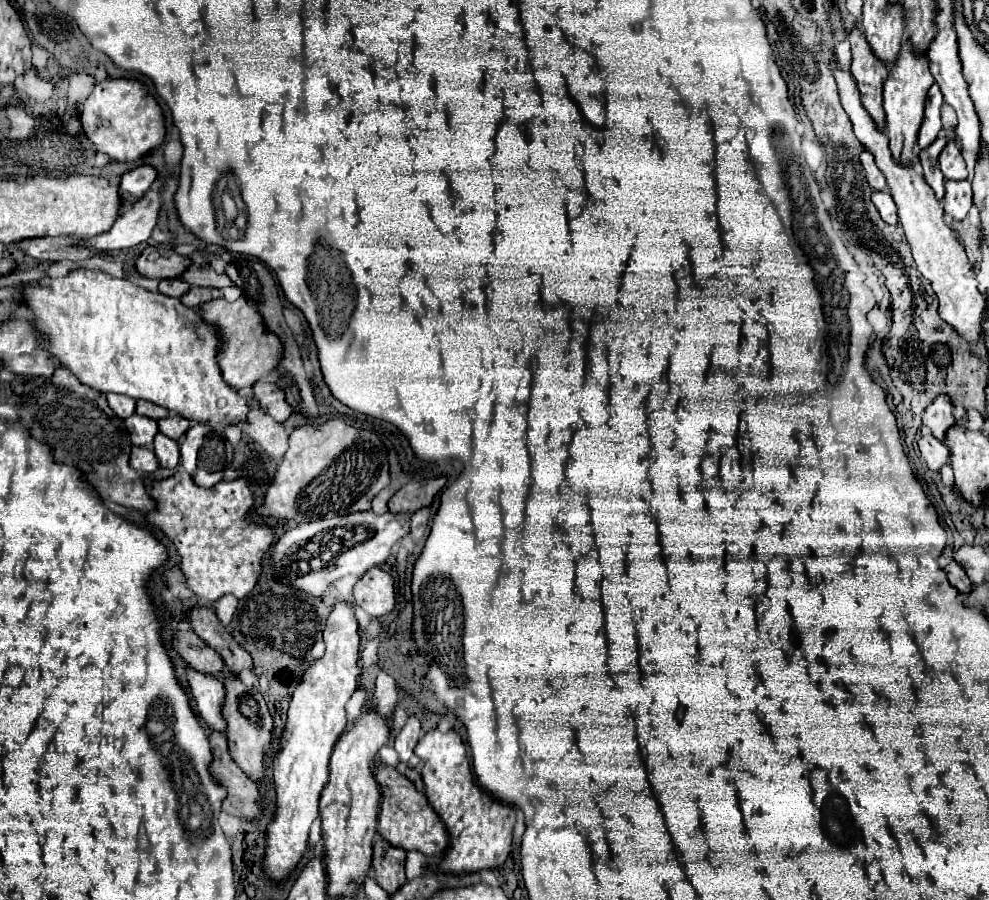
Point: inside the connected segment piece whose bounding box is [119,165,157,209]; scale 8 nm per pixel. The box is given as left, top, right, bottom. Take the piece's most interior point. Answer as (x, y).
(134, 183)

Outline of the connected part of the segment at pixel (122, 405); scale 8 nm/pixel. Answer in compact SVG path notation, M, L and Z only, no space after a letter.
M107 393L107 401L111 405L111 409L121 417L129 417L135 411L135 399L125 397L125 395L117 395L117 393Z

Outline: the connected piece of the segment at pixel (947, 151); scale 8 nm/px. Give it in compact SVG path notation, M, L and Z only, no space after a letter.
M951 141L945 145L945 149L939 155L939 169L945 175L945 179L951 181L963 181L967 179L967 169L961 151L957 149L957 143Z

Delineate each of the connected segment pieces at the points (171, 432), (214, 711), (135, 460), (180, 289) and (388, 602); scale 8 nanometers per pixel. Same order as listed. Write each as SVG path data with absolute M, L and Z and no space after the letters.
M169 415L169 417L165 417L165 419L159 419L157 421L157 425L159 425L159 431L163 433L163 435L167 435L167 437L171 437L171 439L181 439L181 435L189 429L189 425L191 425L191 421L189 419L185 419L185 417L181 417L181 415Z
M187 665L187 683L197 715L209 725L209 729L225 731L225 721L221 717L221 705L225 697L223 683L213 675L195 671L189 665Z
M133 447L129 465L137 471L143 471L143 473L153 473L159 467L157 457L149 447Z
M165 279L159 283L159 293L169 295L169 297L181 297L183 293L187 293L189 285L179 281L179 279Z
M379 567L369 569L353 587L357 607L367 611L371 617L387 615L395 605L393 579Z

